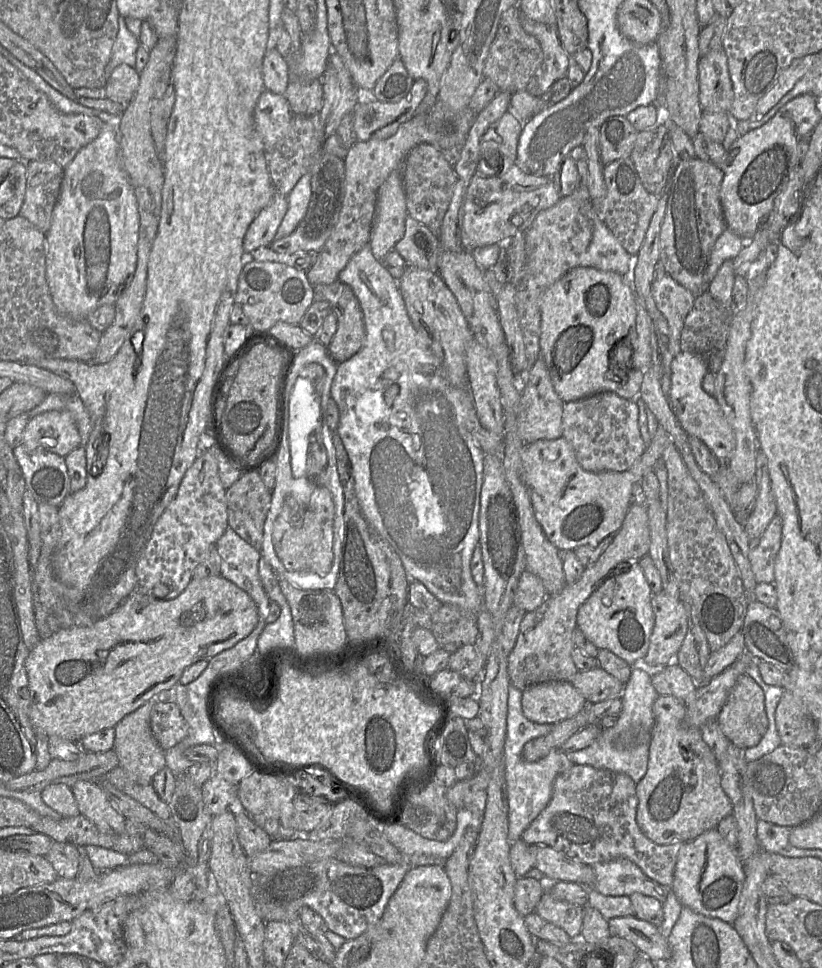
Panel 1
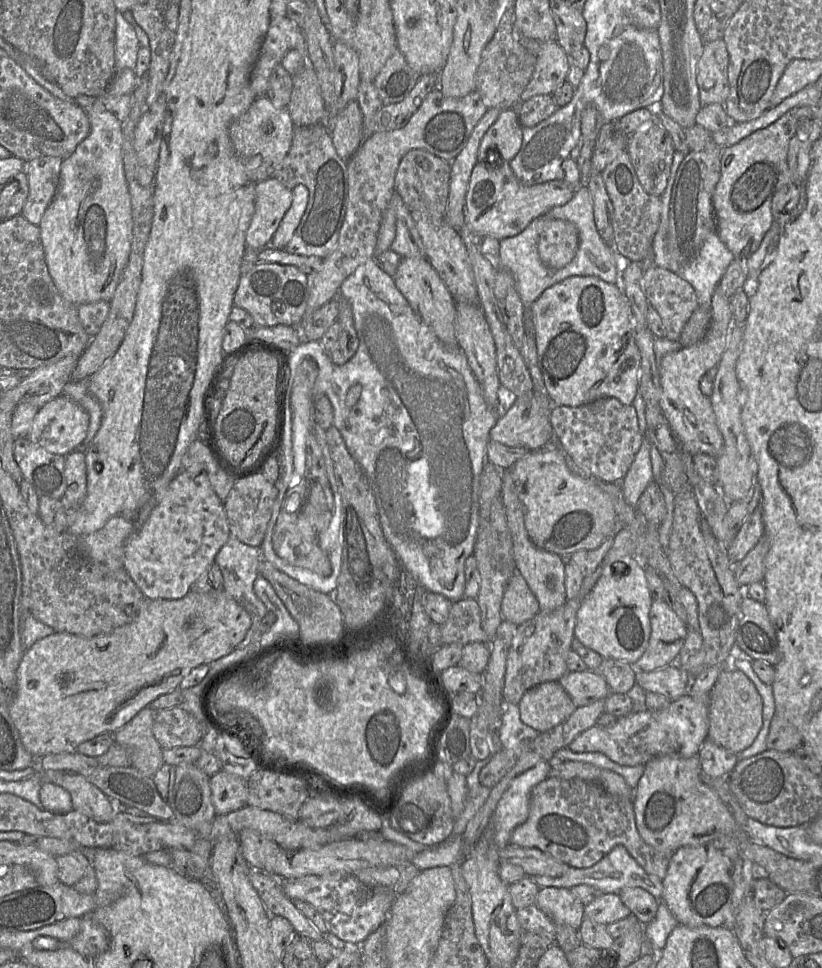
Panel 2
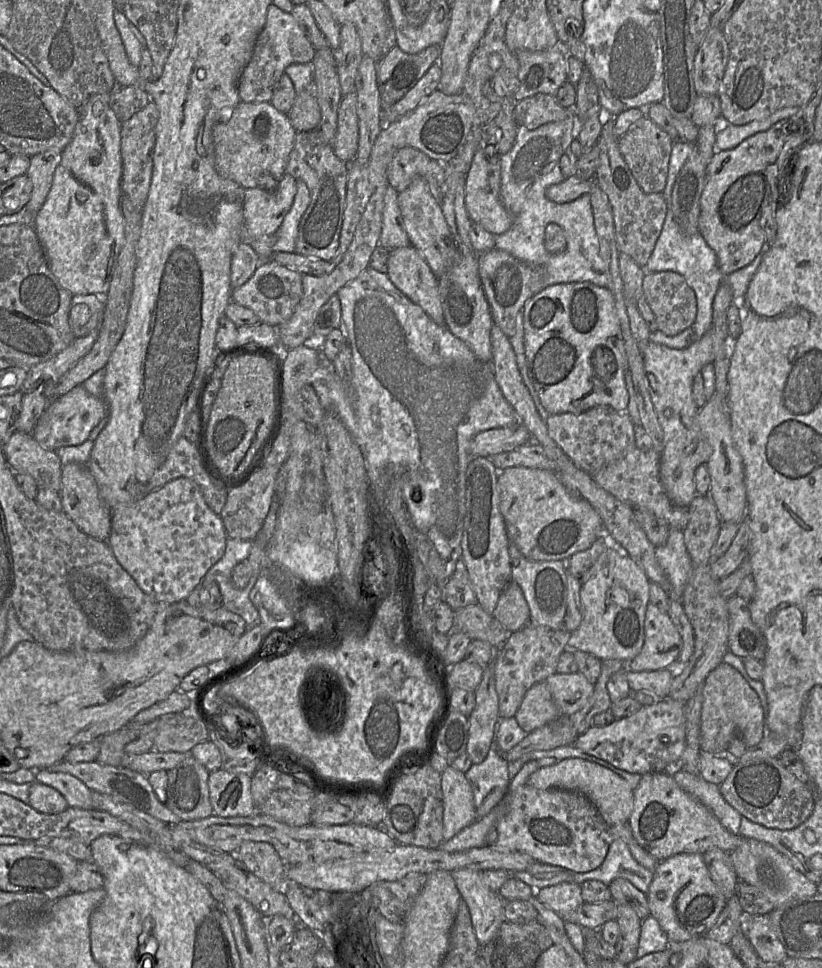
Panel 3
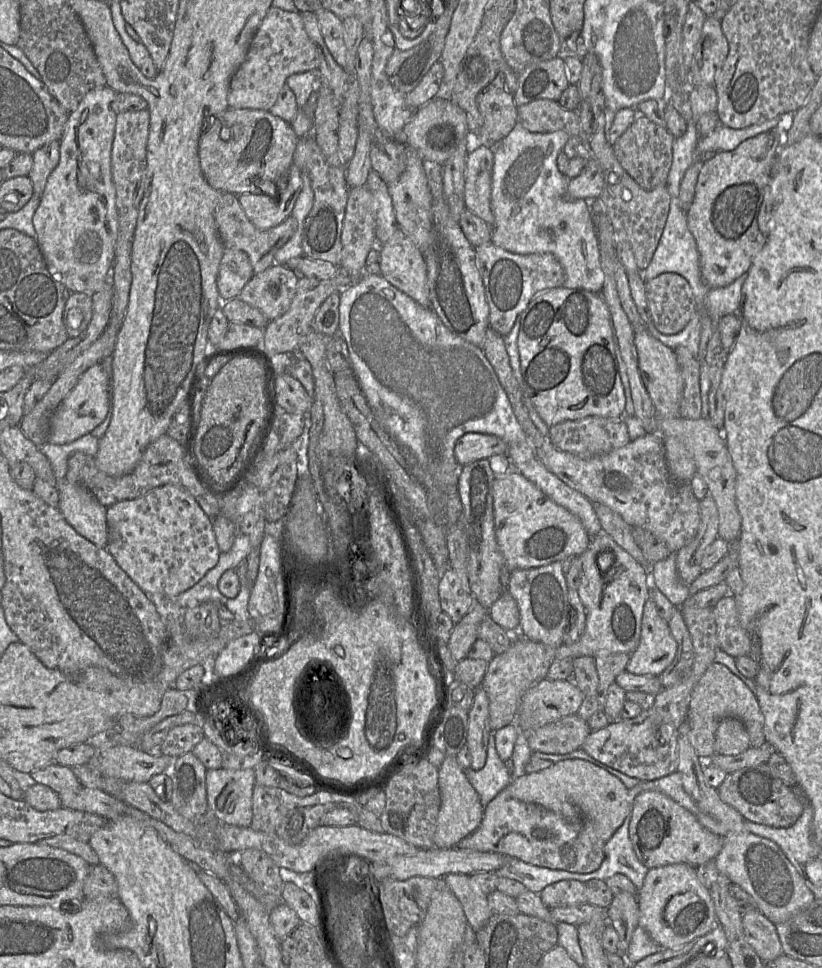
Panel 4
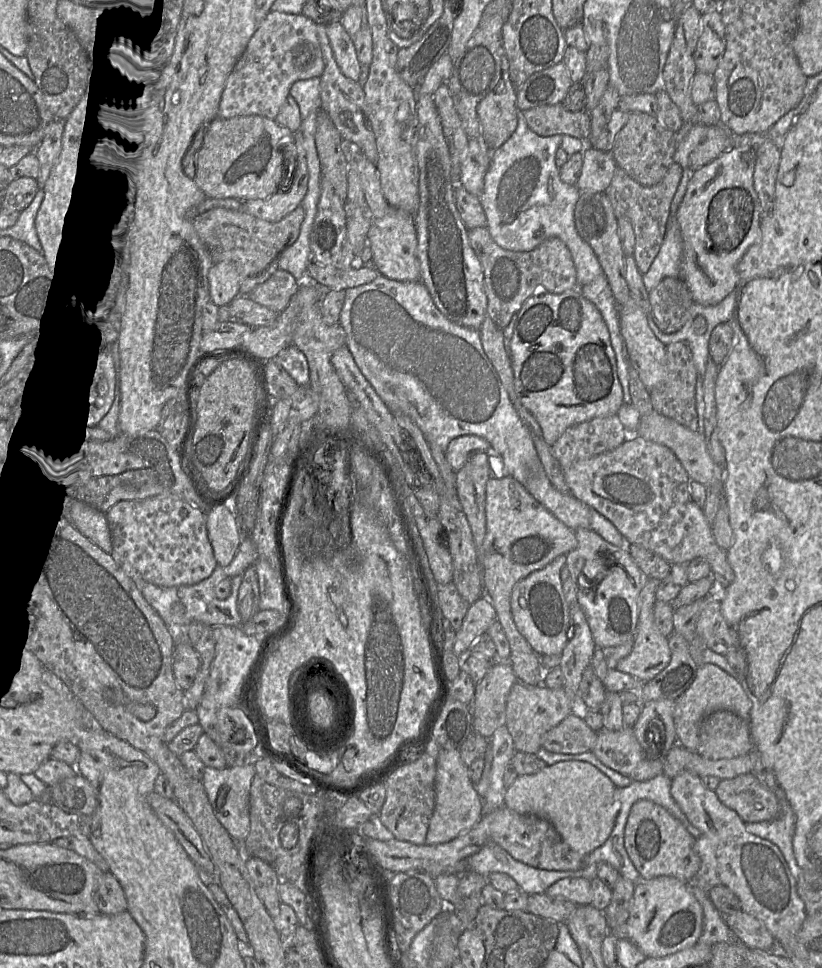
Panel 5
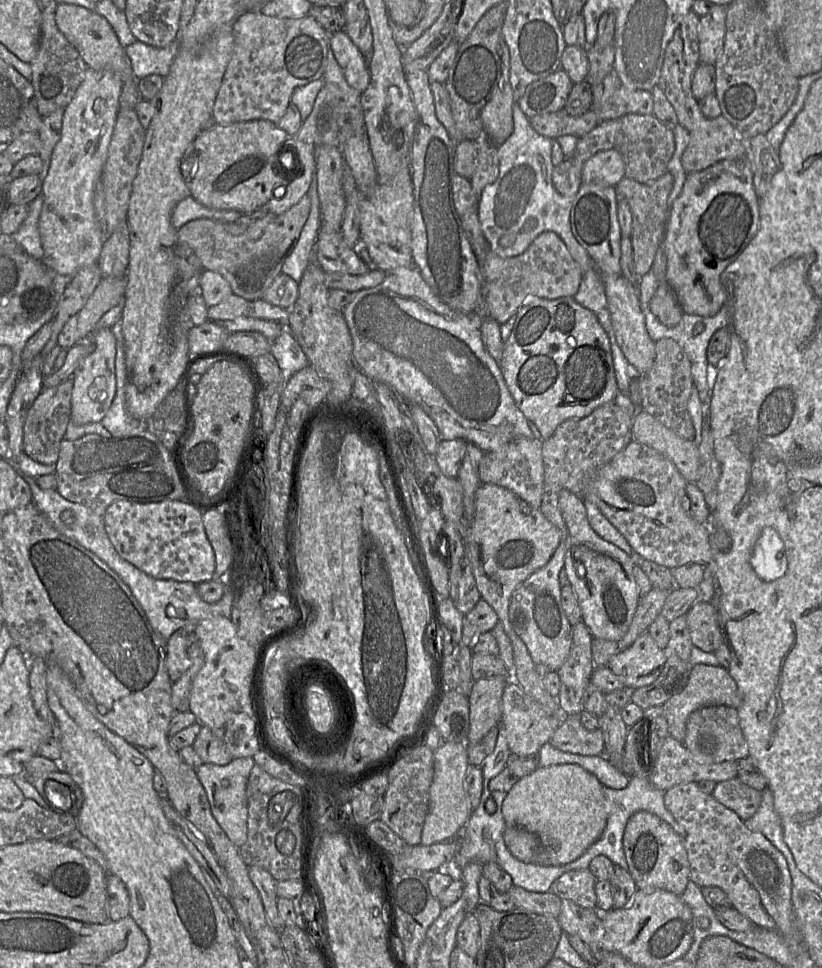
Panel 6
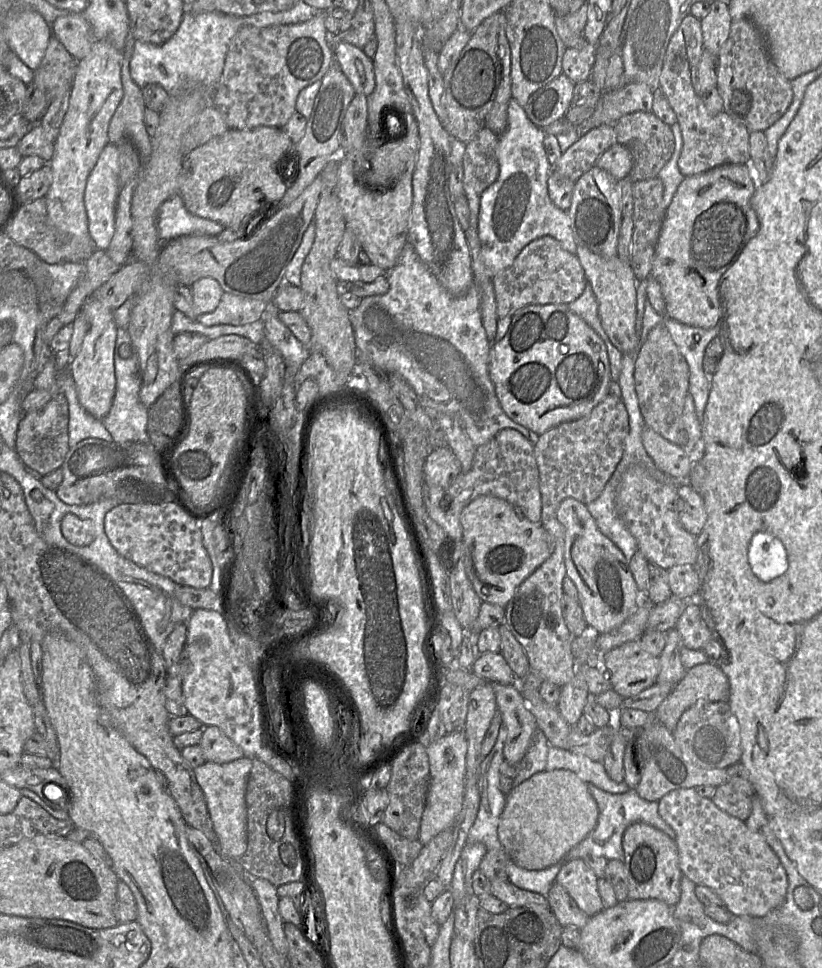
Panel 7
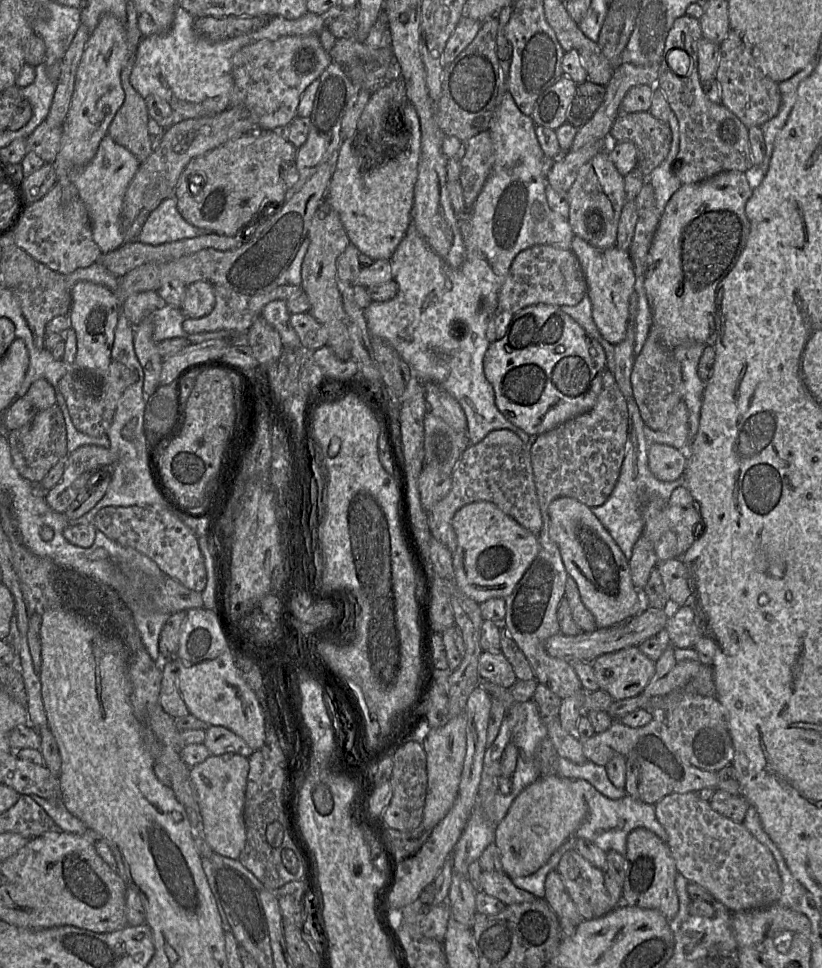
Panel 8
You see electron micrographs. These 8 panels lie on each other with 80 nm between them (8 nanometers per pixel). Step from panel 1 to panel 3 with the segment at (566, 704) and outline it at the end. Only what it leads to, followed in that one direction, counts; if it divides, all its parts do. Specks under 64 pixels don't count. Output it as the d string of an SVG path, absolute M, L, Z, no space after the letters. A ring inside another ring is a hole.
M540 682L527 691L515 718L518 725L526 733L530 733L562 715L554 703L548 685L545 682Z

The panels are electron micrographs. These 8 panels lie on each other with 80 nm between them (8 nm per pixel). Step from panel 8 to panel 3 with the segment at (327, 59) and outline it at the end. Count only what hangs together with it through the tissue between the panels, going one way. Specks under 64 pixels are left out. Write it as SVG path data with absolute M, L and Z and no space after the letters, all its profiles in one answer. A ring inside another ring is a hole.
M270 4L266 23L257 37L251 60L239 78L238 92L241 102L270 102L285 69L293 63L311 63L314 54L315 49L291 13Z

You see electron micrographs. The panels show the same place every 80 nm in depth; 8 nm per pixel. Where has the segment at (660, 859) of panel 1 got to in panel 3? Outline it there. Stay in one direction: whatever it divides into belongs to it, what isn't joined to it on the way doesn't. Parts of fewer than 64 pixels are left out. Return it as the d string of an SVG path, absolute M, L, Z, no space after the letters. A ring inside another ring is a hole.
M528 785L508 790L501 801L495 833L496 839L490 847L526 853L539 863L578 873L597 869L603 863L610 844L617 839L628 845L633 858L646 869L654 872L660 863L638 844L628 821L607 823L589 798L578 791L541 790Z

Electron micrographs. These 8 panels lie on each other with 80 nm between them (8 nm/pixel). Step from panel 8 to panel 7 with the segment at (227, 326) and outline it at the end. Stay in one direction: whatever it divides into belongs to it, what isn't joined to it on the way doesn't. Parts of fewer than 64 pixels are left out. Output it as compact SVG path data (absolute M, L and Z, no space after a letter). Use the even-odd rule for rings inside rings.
M224 292L213 312L202 314L195 320L204 326L251 324L261 320L266 307L271 302L243 298Z

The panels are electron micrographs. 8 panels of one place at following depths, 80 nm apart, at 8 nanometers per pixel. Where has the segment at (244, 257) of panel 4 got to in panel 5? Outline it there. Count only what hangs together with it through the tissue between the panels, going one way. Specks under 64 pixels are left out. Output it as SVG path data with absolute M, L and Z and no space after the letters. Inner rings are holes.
M230 261L214 264L208 273L210 301L222 307L239 295L240 275L236 265Z

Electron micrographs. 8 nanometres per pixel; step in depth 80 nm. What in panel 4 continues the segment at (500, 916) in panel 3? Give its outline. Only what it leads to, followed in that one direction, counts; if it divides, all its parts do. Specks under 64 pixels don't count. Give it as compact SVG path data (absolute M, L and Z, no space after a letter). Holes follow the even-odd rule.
M451 873L443 877L443 882L458 898L468 924L477 932L494 913L487 895L480 891L470 875Z

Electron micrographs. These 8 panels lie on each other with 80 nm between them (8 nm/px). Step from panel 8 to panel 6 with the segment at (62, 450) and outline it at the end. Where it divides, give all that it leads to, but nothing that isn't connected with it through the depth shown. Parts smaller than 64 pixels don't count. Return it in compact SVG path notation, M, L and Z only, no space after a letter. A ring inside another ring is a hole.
M72 378L61 384L44 389L28 410L23 426L23 453L32 460L45 464L56 464L59 458L60 444L64 439L70 422Z

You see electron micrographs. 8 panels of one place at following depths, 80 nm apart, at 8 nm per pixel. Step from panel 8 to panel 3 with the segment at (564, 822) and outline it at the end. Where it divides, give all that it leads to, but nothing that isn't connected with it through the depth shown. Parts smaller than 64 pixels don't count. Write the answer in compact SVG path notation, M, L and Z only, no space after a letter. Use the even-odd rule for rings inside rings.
M568 758L553 766L539 768L529 776L526 785L541 790L556 788L583 793L609 824L627 822L633 810L634 793L625 779L603 766L580 758Z

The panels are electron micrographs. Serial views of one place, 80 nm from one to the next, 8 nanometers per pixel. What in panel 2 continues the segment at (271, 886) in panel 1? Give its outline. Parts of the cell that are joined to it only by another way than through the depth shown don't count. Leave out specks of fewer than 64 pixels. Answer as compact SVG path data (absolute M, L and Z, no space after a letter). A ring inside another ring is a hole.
M311 875L282 882L291 900L311 904L323 917L329 931L346 943L346 947L360 947L378 928L386 923L390 909L398 895L389 887L370 886L353 875Z

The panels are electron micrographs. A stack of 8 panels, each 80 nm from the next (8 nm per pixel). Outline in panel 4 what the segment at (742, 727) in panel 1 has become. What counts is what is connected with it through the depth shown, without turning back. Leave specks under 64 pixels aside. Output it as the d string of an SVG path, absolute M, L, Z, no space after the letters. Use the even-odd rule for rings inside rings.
M714 662L695 686L686 716L690 728L689 740L701 761L715 755L715 733L719 722L726 717L735 717L744 723L752 747L758 748L765 743L765 719L755 693L728 667Z

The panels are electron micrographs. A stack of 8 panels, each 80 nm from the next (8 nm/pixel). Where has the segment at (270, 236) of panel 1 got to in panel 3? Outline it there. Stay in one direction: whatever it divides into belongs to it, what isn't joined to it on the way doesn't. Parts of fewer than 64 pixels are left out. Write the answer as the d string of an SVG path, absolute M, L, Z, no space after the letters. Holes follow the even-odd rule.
M284 174L266 185L245 189L244 225L254 237L274 235L289 212L297 192L297 179Z

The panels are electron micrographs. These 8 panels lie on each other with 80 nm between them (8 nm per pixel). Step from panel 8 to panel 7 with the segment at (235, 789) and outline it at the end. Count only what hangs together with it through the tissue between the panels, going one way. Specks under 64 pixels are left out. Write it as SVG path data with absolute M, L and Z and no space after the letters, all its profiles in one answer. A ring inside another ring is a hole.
M243 756L228 763L206 761L194 768L194 775L203 791L207 809L218 839L218 849L226 858L239 859L247 848L246 786L252 759Z

